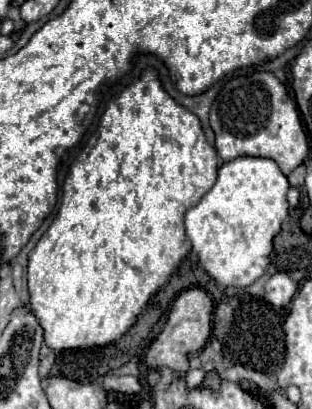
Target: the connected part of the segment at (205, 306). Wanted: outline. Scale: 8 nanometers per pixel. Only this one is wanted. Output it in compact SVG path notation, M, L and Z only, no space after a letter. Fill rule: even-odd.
M191 287L191 289L183 291L173 301L169 321L167 321L165 329L159 333L159 337L151 343L151 347L147 351L147 359L155 359L157 367L169 367L177 373L187 373L189 371L189 357L187 355L191 351L199 351L205 345L205 341L209 339L211 313L213 313L213 301L205 289Z

